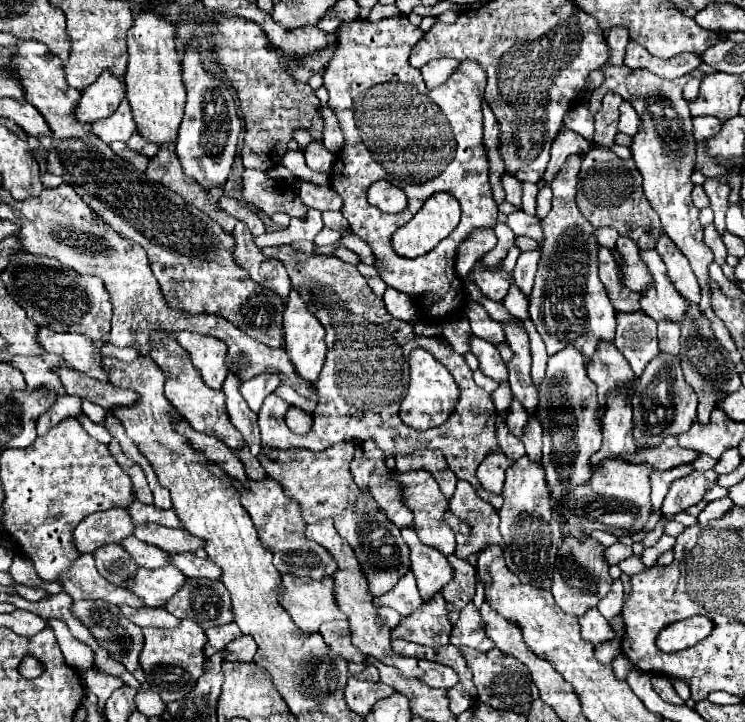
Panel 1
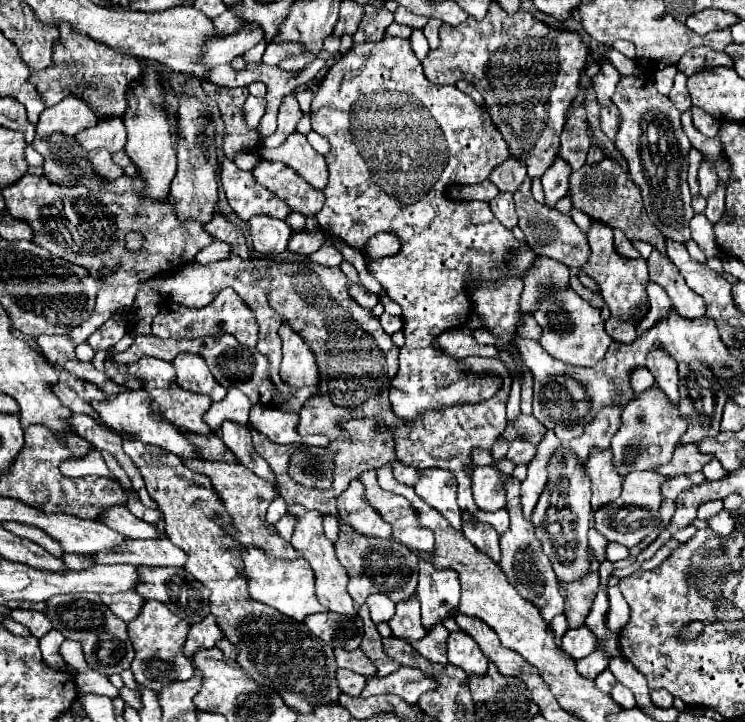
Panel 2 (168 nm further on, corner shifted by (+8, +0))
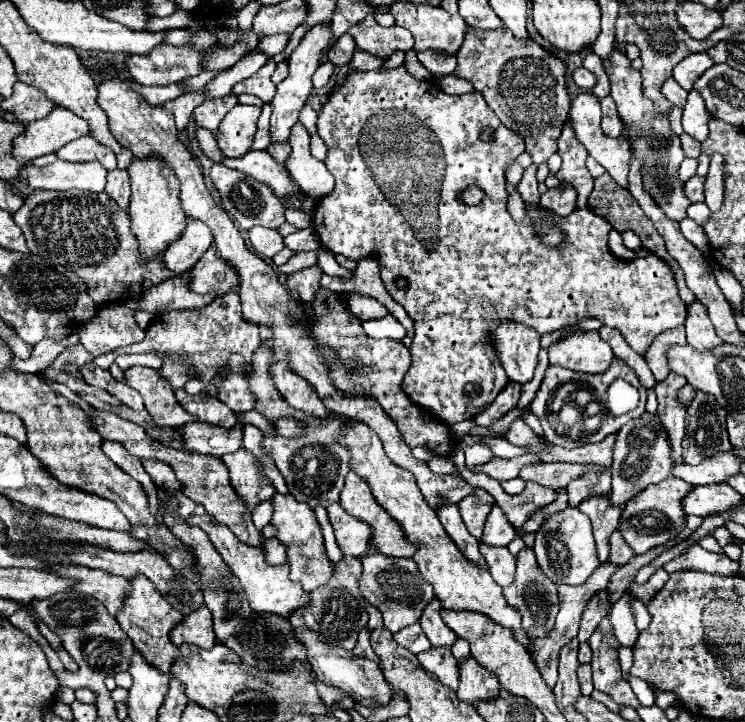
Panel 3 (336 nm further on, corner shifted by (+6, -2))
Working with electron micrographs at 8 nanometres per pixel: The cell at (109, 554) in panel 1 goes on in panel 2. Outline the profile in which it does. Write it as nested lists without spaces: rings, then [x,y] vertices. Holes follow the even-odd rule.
[[[64,554],[62,556],[62,560],[64,560],[64,564],[66,564],[66,568],[70,568],[70,570],[82,570],[82,568],[88,568],[90,564],[94,564],[88,556],[78,556],[78,554]]]

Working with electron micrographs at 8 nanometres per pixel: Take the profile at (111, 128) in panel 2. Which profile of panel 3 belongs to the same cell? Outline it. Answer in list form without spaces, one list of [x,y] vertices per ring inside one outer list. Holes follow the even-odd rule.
[[[90,134],[76,138],[62,146],[56,156],[60,160],[70,160],[70,162],[86,162],[86,160],[98,160],[106,170],[116,168],[116,154],[110,148],[104,148],[100,142],[96,142]]]

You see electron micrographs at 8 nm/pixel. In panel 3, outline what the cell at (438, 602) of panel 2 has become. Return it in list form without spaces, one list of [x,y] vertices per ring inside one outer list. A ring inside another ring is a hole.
[[[432,598],[422,612],[420,626],[426,638],[432,642],[432,646],[452,646],[456,640],[456,634],[444,624],[444,620],[440,620],[440,610],[442,610],[442,604],[436,598]]]

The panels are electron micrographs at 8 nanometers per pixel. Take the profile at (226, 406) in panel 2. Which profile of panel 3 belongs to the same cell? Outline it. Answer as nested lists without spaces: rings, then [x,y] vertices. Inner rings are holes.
[[[238,420],[234,428],[224,432],[222,428],[212,428],[210,424],[192,422],[182,426],[182,444],[198,454],[222,456],[228,452],[236,452],[242,446],[244,422]]]

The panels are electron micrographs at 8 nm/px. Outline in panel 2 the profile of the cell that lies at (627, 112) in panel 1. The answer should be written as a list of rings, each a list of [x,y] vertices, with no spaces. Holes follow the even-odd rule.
[[[614,104],[602,106],[602,110],[600,110],[600,126],[602,126],[602,132],[610,140],[616,138],[616,134],[618,134],[618,110],[614,110]]]

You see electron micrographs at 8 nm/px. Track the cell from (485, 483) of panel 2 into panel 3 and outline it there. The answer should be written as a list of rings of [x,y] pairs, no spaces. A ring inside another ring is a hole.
[[[494,504],[486,518],[482,540],[492,546],[506,546],[514,536],[516,536],[516,532],[514,532],[512,524],[508,524],[508,520],[504,520],[504,512],[500,512],[500,506]]]

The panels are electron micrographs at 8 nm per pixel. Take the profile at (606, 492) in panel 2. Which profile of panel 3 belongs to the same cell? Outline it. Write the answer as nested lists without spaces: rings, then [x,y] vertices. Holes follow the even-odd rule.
[[[592,496],[588,500],[582,500],[582,504],[578,508],[580,508],[580,512],[590,516],[594,540],[596,540],[596,548],[598,548],[598,558],[600,558],[600,562],[606,562],[608,536],[618,528],[622,508],[608,504],[608,496]]]

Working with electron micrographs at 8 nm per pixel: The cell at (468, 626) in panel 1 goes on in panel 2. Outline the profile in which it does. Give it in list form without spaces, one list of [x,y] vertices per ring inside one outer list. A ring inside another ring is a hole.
[[[452,632],[448,640],[448,662],[460,670],[464,670],[468,676],[484,676],[488,670],[488,660],[484,658],[482,650],[478,650],[478,644],[462,632]]]

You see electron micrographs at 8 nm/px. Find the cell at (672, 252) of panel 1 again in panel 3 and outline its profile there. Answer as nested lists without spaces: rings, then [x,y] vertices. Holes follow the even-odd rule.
[[[692,302],[692,304],[688,304],[686,310],[688,310],[688,314],[686,314],[686,324],[684,326],[686,326],[688,344],[692,344],[696,350],[710,350],[710,348],[716,348],[716,346],[724,344],[716,336],[704,304]]]

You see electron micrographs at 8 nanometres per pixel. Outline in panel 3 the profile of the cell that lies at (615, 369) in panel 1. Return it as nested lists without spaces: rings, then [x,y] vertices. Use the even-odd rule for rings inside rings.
[[[584,472],[584,476],[572,480],[568,484],[568,502],[572,506],[578,506],[584,498],[594,494],[608,494],[612,482],[612,472]]]

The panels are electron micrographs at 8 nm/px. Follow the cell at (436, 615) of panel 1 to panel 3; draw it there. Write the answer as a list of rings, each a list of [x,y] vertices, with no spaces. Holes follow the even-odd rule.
[[[430,648],[428,652],[418,654],[420,664],[432,672],[442,684],[450,686],[452,690],[458,688],[458,670],[456,670],[456,658],[452,656],[450,648]]]

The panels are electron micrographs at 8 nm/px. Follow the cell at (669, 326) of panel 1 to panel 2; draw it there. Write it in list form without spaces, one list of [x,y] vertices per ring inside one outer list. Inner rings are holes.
[[[652,350],[648,354],[648,370],[652,372],[658,388],[666,394],[666,398],[678,406],[678,364],[664,350]]]

